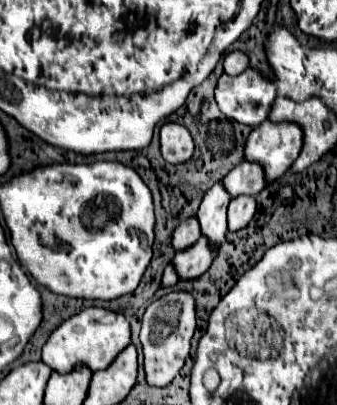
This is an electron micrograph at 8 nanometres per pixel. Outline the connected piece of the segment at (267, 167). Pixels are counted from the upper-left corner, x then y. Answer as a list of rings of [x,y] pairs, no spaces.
[[[269,121],[255,127],[245,143],[243,159],[259,163],[267,181],[275,181],[297,159],[301,149],[301,131],[297,125],[269,125]]]

